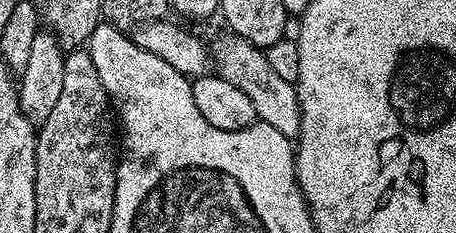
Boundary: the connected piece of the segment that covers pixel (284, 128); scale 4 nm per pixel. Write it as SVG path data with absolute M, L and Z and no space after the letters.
M234 35L226 36L213 45L217 73L235 86L235 89L240 89L247 93L247 97L251 97L251 105L255 105L255 113L260 122L275 125L275 129L279 129L279 133L283 133L290 141L296 140L301 131L301 110L296 86L276 74L268 64L262 48Z

